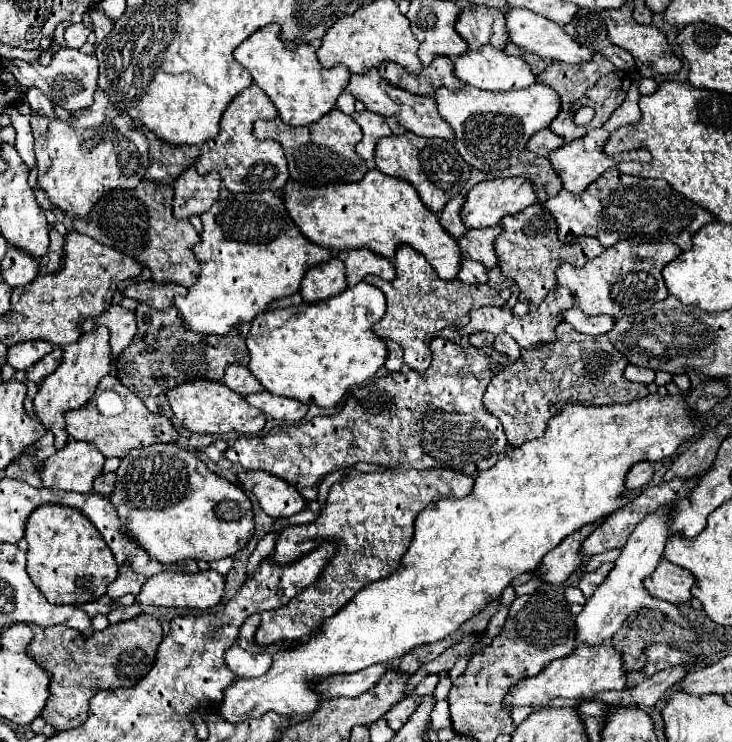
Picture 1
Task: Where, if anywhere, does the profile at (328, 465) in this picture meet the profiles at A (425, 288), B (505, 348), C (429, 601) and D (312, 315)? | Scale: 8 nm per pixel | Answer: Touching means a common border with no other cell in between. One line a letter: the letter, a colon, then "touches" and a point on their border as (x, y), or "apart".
A: touches (429, 363)
B: touches (500, 353)
C: touches (491, 465)
D: touches (360, 384)

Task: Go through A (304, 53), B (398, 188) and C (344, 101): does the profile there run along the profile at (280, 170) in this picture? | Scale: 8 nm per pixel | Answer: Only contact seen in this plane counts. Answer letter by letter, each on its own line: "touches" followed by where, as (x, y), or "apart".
A: touches (267, 95)
B: touches (284, 184)
C: apart

